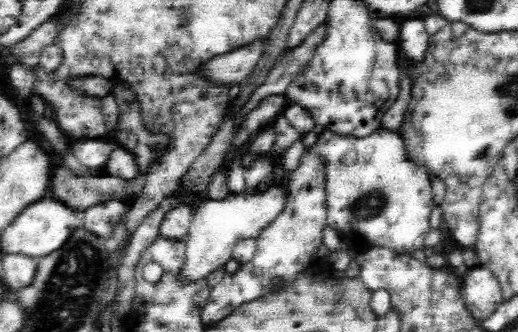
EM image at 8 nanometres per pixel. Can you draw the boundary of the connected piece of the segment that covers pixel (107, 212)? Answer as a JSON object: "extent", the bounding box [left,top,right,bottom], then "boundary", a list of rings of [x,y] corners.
{"extent":[84,197,126,240],"boundary":[[[107,197],[99,203],[86,211],[84,227],[106,240],[113,226],[121,220],[126,210],[126,202],[119,197]]]}

